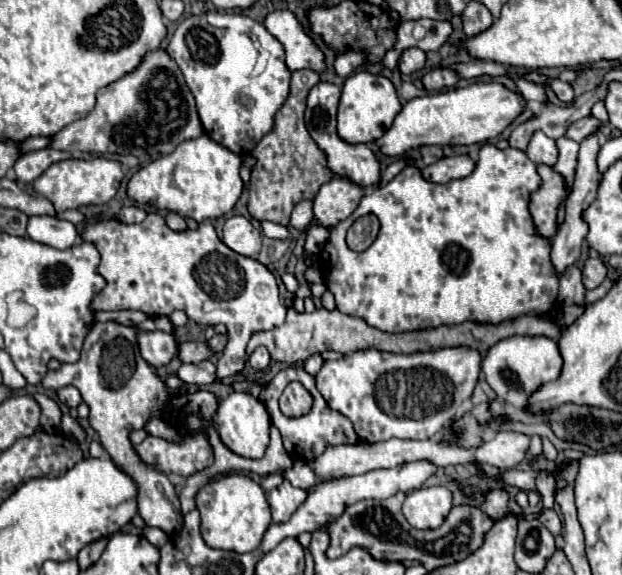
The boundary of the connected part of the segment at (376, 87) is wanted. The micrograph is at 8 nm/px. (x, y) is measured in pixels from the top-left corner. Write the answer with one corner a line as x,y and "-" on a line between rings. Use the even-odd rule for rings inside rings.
367,70
353,72
341,92
341,104
337,112
337,134
349,144
371,144
379,140
401,112
401,102
393,84
385,76
371,74

